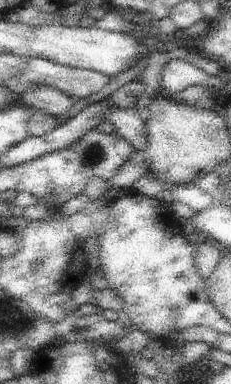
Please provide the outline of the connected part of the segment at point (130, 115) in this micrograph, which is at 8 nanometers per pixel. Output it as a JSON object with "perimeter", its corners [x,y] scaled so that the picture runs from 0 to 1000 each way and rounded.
{"perimeter":[[[485,279],[463,286],[450,307],[489,323],[494,339],[524,349],[580,383],[584,393],[636,401],[636,318],[606,305],[589,284]]]}

